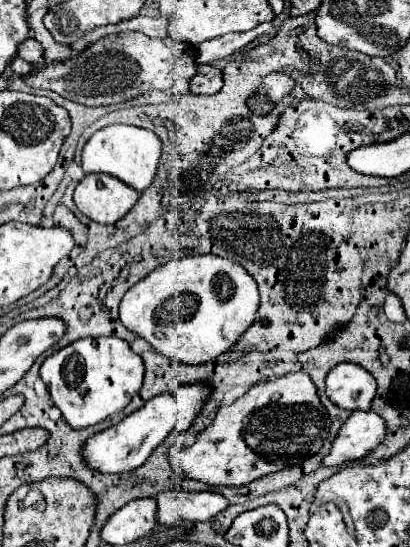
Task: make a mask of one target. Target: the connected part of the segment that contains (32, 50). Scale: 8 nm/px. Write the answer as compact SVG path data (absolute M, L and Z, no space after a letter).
M26 39L18 47L18 57L24 59L24 61L28 61L28 63L32 63L32 65L40 63L42 55L44 55L44 47L36 39Z

